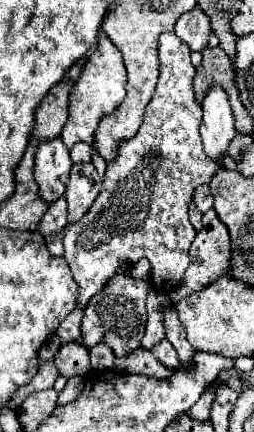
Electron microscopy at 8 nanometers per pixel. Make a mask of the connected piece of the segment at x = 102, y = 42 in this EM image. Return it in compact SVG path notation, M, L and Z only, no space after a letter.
M100 31L98 49L86 59L84 69L82 69L80 77L76 79L76 83L72 85L72 91L70 91L68 119L66 119L66 125L60 133L60 139L64 141L64 145L72 147L78 141L92 143L100 117L106 113L112 113L116 109L116 105L120 105L124 101L124 95L126 95L126 69L124 69L122 53Z

